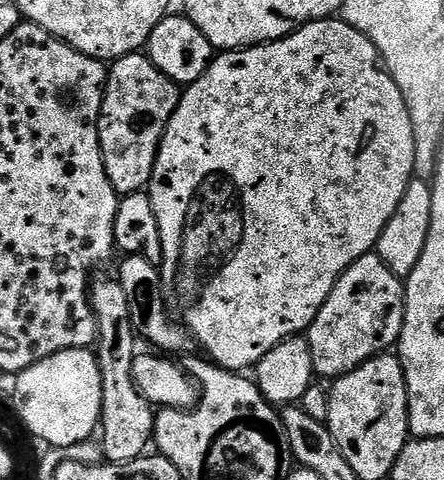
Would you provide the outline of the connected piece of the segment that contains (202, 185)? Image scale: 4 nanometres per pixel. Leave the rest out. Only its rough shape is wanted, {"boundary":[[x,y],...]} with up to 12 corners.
{"boundary":[[345,20],[219,51],[148,195],[164,299],[242,374],[415,179]]}

